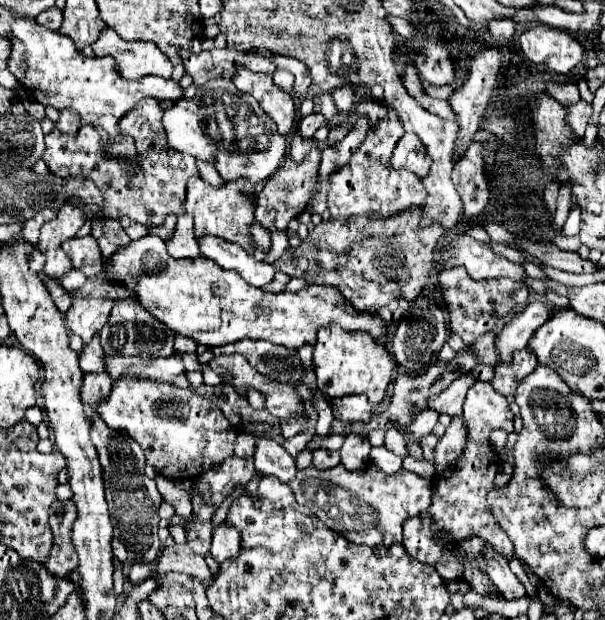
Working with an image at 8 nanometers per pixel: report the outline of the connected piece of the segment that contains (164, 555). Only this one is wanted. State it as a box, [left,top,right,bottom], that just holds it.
[157,544,211,584]

